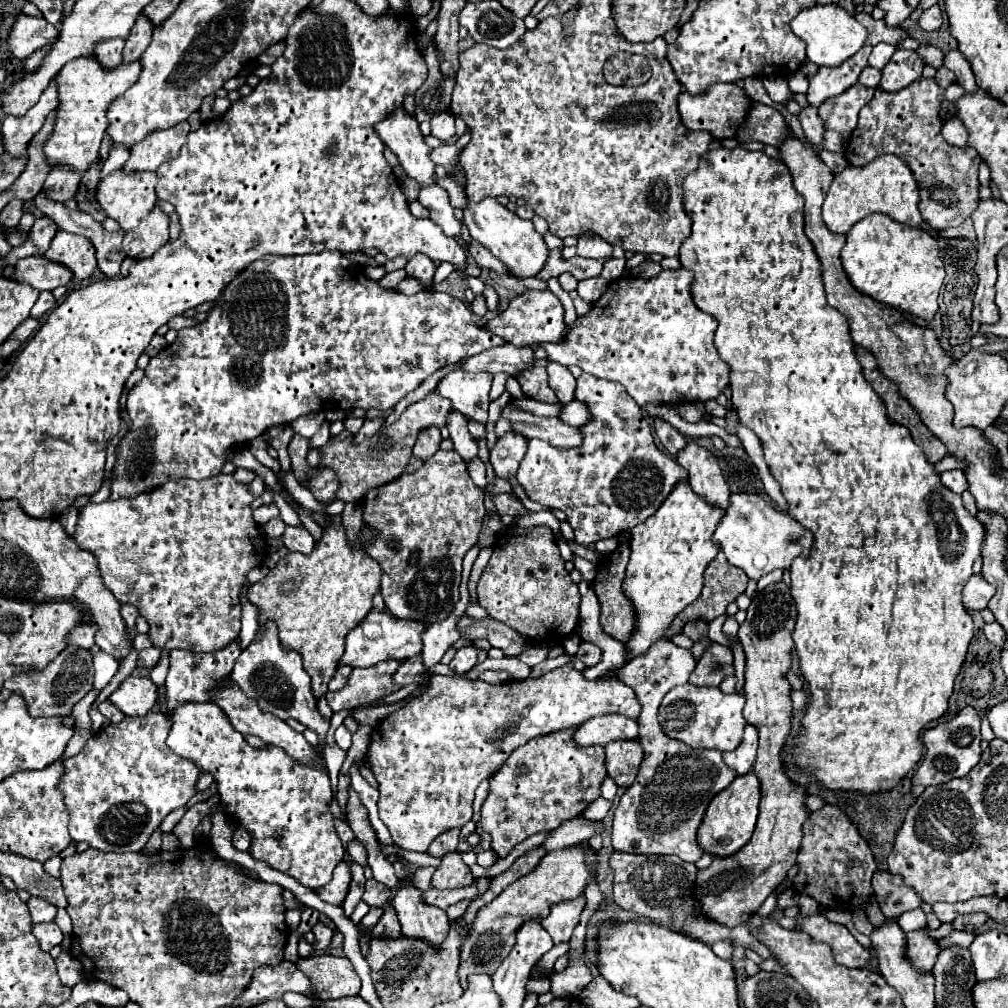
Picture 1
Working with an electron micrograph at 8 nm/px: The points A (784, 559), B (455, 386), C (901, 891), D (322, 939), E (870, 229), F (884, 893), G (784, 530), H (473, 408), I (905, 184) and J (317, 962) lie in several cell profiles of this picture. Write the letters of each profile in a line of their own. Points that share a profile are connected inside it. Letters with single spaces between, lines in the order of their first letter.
A G
B H
C F
D
E
I
J

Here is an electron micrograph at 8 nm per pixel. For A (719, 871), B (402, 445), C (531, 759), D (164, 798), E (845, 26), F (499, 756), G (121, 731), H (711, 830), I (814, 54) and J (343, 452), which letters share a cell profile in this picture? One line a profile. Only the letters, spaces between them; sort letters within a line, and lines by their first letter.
A
B J
C
D G
E I
F
H

